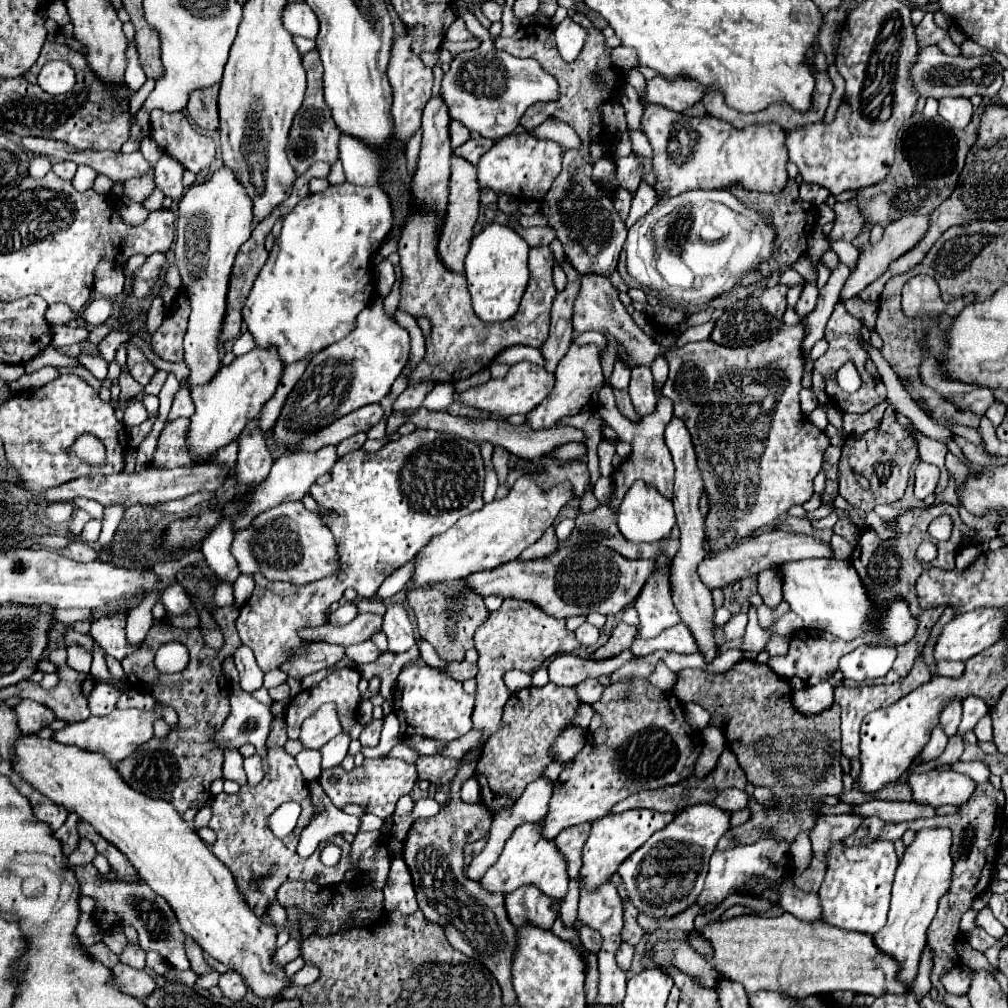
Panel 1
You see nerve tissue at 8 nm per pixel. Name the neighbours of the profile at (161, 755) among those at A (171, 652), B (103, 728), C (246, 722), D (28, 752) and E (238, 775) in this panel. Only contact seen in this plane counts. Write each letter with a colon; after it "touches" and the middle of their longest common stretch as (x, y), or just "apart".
A: touches (164, 644)
B: touches (134, 751)
C: touches (222, 724)
D: touches (145, 794)
E: touches (222, 765)

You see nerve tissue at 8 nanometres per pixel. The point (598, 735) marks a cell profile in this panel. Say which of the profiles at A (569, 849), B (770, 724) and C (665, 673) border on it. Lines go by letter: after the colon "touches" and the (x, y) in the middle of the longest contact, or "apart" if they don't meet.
A: touches (570, 826)
B: touches (678, 699)
C: touches (656, 687)

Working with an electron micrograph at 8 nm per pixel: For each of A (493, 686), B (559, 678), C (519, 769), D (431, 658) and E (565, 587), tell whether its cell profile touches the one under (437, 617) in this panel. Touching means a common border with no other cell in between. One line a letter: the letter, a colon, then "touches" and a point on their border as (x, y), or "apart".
A: touches (479, 627)
B: apart
C: apart
D: touches (434, 649)
E: touches (474, 589)

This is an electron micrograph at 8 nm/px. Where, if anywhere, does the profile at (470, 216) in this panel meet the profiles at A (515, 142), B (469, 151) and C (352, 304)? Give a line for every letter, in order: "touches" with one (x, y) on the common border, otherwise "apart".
A: touches (476, 178)
B: touches (464, 159)
C: apart

